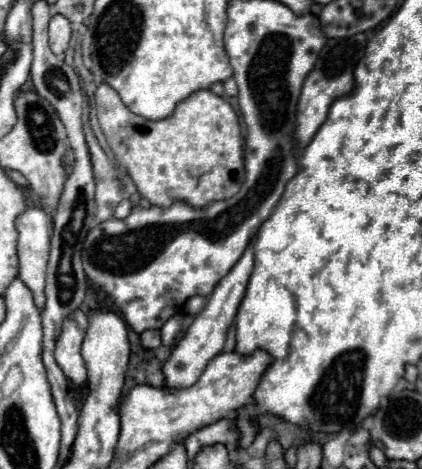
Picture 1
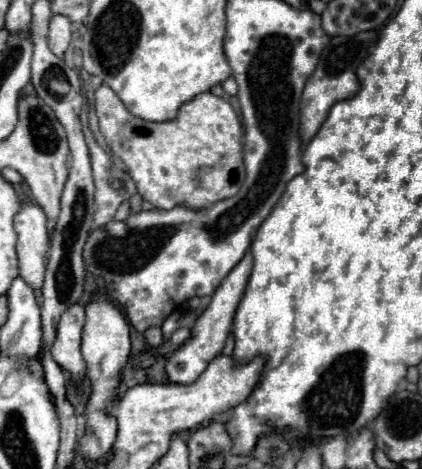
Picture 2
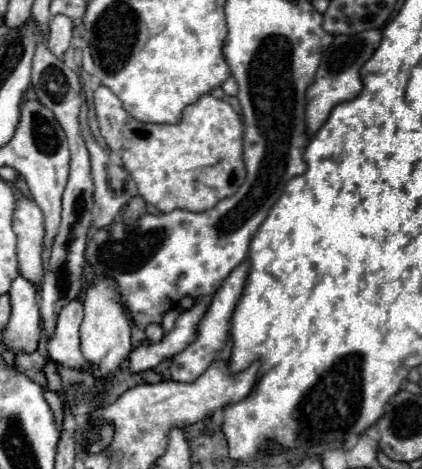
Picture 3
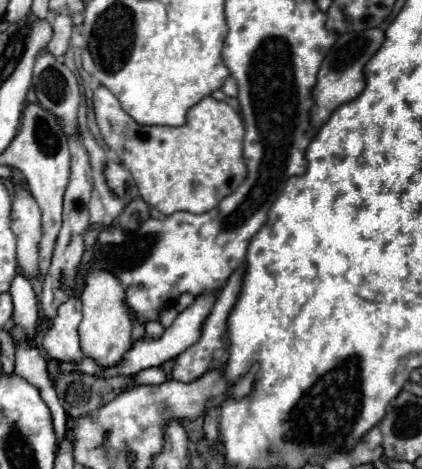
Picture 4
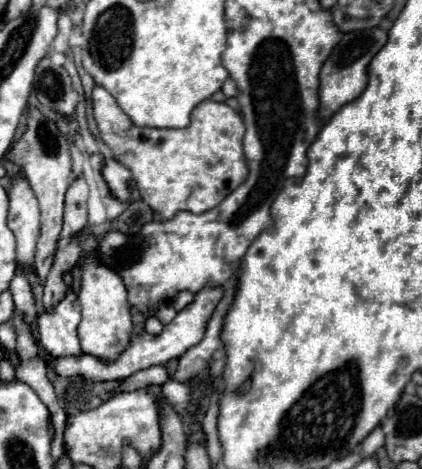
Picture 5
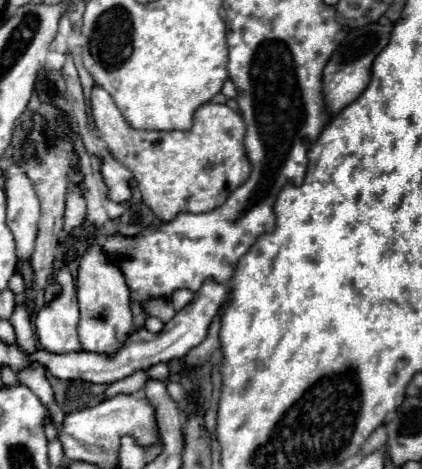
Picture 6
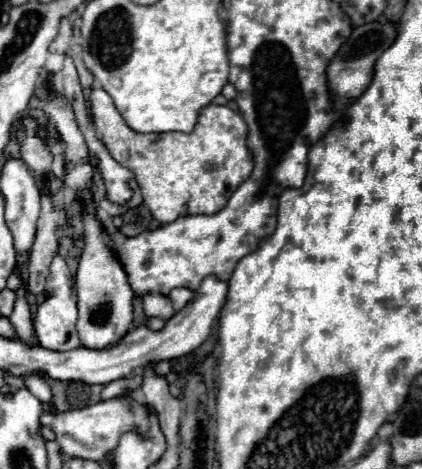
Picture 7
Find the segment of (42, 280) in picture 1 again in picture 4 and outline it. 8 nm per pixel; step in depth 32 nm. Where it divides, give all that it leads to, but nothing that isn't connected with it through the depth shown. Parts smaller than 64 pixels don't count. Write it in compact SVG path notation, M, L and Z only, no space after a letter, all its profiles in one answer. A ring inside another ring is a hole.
M16 188L12 204L12 232L18 238L18 266L26 278L40 278L38 244L42 238L42 212L24 188Z

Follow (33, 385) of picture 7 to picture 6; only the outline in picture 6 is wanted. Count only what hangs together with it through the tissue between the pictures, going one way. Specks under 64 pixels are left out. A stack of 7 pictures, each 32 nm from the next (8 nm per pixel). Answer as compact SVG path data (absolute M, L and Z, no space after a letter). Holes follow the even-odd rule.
M36 362L28 364L26 368L22 368L22 370L18 372L18 380L20 380L22 384L26 384L28 388L32 388L32 392L46 404L50 416L54 418L54 424L60 426L62 420L64 420L64 412L60 410L60 406L58 406L56 400L54 400L54 392L52 392L50 382L46 380L46 370L44 370L44 366L42 366L42 364L36 364Z

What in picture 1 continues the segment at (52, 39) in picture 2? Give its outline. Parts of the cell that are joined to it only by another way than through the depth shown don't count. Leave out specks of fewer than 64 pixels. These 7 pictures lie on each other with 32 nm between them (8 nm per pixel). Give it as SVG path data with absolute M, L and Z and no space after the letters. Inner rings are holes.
M54 14L50 18L50 28L48 28L48 36L50 36L50 48L56 56L64 56L66 48L68 48L68 42L70 42L70 36L72 36L72 28L70 28L70 22L60 16L60 14Z

